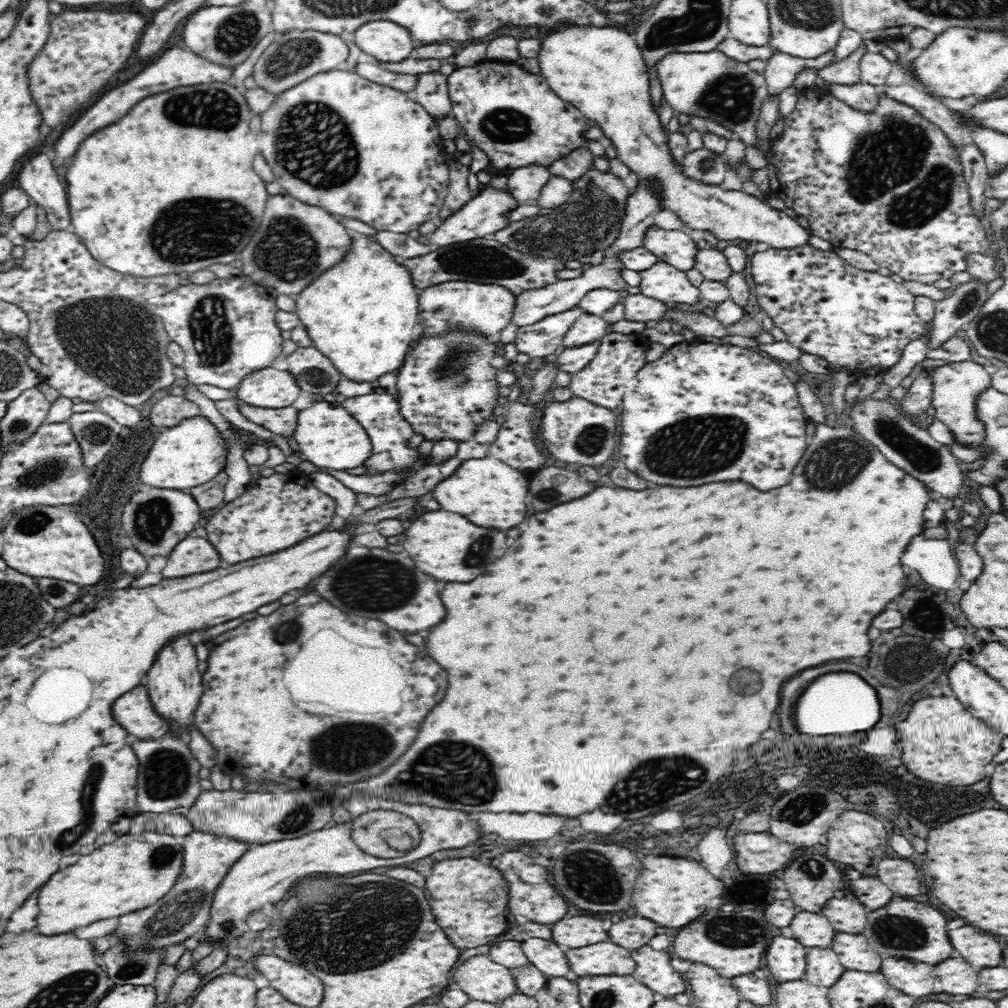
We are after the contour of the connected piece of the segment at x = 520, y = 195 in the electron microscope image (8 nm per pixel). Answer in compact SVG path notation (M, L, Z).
M528 165L507 173L506 191L518 204L538 200L542 187L551 177L547 166Z

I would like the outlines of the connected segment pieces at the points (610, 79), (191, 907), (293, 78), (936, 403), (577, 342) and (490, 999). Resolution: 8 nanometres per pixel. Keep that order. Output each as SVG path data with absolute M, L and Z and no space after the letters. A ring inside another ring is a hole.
M568 22L568 24L560 24L558 28L546 30L546 34L543 34L542 38L538 39L538 41L540 41L540 50L538 50L538 54L536 54L536 59L538 59L540 74L543 76L543 79L551 86L551 89L562 100L565 100L567 103L570 103L578 108L578 110L585 115L585 118L589 118L590 120L594 120L596 123L598 123L598 129L602 131L604 130L604 134L606 136L605 139L607 139L607 141L609 141L609 143L615 147L615 150L617 150L617 157L620 157L620 160L622 160L622 162L624 162L624 164L626 164L626 166L628 166L632 172L636 172L638 175L637 178L655 178L655 180L659 180L661 190L663 190L663 206L665 206L665 208L670 208L670 210L674 210L674 212L676 212L676 214L678 214L680 217L680 220L683 222L683 224L690 226L690 228L698 228L698 230L708 230L708 232L712 232L712 234L714 234L714 236L716 236L720 242L737 239L740 241L746 240L749 242L765 242L768 244L768 246L775 249L796 248L809 245L809 240L812 236L810 230L798 224L794 217L787 216L784 211L772 208L769 206L767 201L760 201L758 198L748 194L747 192L723 190L717 185L707 185L700 183L700 181L688 179L688 177L684 177L684 173L682 173L682 166L678 167L678 165L674 165L674 163L672 163L672 155L670 155L668 139L660 127L656 108L654 108L654 105L652 105L652 101L650 100L650 74L647 70L647 65L645 64L643 52L637 45L634 35L631 35L620 27L614 27L607 24L572 24L571 22Z
M193 831L184 837L182 858L182 872L172 888L158 902L142 910L131 912L130 914L118 917L116 927L108 934L114 940L118 939L120 945L124 945L124 953L135 953L139 950L162 951L175 944L182 944L185 940L196 934L201 934L210 916L210 906L212 906L212 896L216 892L216 887L221 884L224 874L251 846L248 843L240 842L228 837L212 835L205 832Z
M292 29L289 33L276 36L262 51L251 76L256 87L260 87L274 96L304 82L318 73L337 69L348 58L348 47L339 35L316 30Z
M974 361L952 362L935 368L928 374L932 381L932 401L935 418L941 420L953 432L960 444L978 446L984 438L984 423L976 419L977 397L984 388L991 386L991 370Z
M583 312L568 330L562 346L572 348L590 344L590 342L600 341L605 335L607 335L607 323L604 321L604 316Z
M486 955L469 958L456 972L458 984L464 988L470 999L494 1004L500 1004L502 1000L516 992L514 990L516 984L512 978L510 969L492 962ZM494 988L504 988L504 990L494 990Z

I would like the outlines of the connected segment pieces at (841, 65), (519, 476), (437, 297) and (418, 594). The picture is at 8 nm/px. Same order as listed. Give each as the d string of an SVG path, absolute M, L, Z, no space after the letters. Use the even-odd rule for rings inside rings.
M863 40L862 44L848 56L818 71L818 77L830 84L850 85L860 82L860 59L867 51L865 41Z
M492 456L468 458L463 460L454 474L440 480L432 490L432 499L444 510L456 512L472 520L476 526L488 526L498 530L514 528L526 518L526 492L529 490L528 478L520 470L508 466Z
M451 281L424 289L419 296L417 339L450 336L452 332L496 337L507 328L514 312L515 295L496 284Z
M351 544L342 559L336 560L312 582L312 588L342 612L382 620L400 632L428 630L444 618L436 580L420 572L408 556L384 548Z

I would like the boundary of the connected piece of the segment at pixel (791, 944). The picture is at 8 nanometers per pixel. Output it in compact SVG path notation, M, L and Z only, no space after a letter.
M792 937L770 938L766 951L770 973L782 982L804 978L808 950L808 947Z

